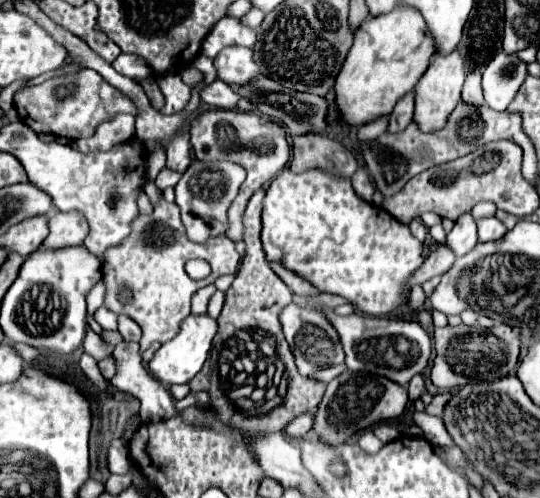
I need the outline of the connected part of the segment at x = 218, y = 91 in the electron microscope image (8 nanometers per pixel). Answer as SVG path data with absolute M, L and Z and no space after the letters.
M215 80L211 84L207 84L201 90L201 102L205 102L207 106L215 106L215 108L225 108L225 110L235 110L237 102L239 102L239 94L235 94L229 86L225 86L225 82Z

